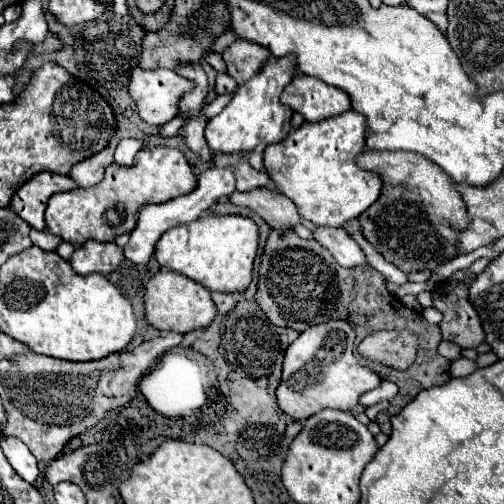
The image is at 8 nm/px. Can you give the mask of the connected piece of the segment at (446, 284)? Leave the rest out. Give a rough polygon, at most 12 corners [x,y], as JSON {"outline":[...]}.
{"outline":[[476,277],[442,281],[434,307],[442,335],[462,349],[486,341],[468,301]]}

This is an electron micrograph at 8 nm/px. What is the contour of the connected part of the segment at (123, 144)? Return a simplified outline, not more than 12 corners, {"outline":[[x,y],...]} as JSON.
{"outline":[[120,139],[114,163],[130,165],[142,149],[136,139]]}

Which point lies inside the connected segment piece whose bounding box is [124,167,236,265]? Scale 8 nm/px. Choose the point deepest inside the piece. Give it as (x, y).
(154, 221)

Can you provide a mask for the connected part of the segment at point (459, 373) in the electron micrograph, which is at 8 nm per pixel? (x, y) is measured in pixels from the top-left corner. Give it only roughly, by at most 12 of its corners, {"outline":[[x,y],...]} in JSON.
{"outline":[[466,357],[452,361],[450,375],[466,377],[478,369],[476,361]]}

